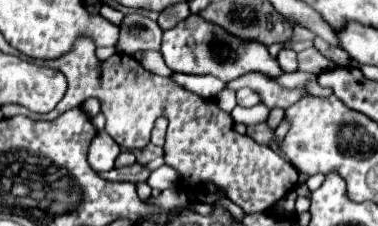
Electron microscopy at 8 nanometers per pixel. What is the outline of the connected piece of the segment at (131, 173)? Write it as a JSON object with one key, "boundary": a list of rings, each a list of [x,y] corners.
{"boundary":[[[134,163],[130,167],[122,167],[122,169],[112,169],[112,171],[104,171],[104,173],[98,173],[102,179],[108,179],[108,181],[132,181],[132,183],[140,183],[140,181],[146,181],[150,171],[144,169],[140,163]]]}

